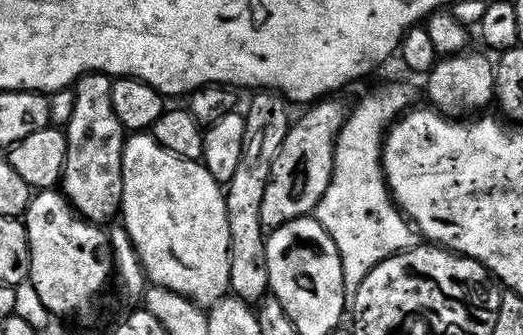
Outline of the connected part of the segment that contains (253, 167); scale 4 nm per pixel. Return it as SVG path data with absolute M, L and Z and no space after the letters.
M259 92L245 109L245 148L241 152L241 164L233 175L233 180L226 183L227 215L229 216L229 240L231 241L231 259L229 260L230 293L242 302L248 304L262 303L268 297L271 285L269 284L269 268L267 267L267 240L268 231L263 229L261 220L261 204L265 201L265 188L269 188L269 180L273 172L273 164L281 152L281 144L285 144L285 136L289 136L293 125L291 118L292 107L286 98L274 92Z

